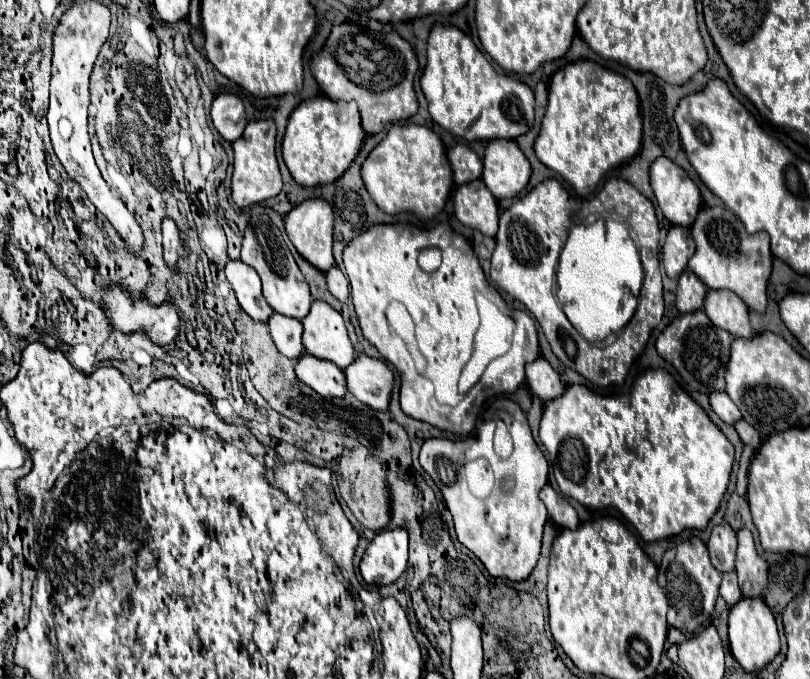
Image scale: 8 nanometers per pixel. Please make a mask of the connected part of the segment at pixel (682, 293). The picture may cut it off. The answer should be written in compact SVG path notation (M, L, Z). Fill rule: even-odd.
M684 270L680 280L678 280L678 290L676 290L676 308L686 314L686 312L696 312L702 308L704 298L706 298L708 288L704 282L690 270Z

